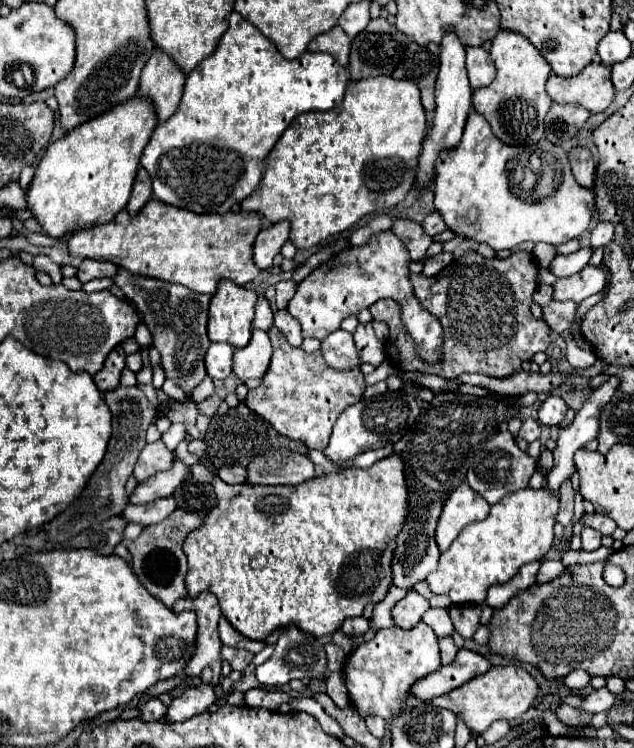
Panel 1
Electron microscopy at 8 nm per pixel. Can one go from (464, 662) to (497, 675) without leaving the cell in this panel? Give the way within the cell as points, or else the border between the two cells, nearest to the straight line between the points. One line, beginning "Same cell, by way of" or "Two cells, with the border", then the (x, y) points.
Two cells, with the border (430, 704), (432, 698), (450, 693), (452, 690), (468, 682), (468, 680), (484, 674), (484, 672), (490, 670), (491, 666)

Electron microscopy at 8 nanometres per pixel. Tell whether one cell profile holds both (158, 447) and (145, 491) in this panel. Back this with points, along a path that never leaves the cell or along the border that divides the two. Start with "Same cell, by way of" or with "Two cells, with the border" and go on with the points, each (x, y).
Two cells, with the border (139, 483), (151, 478), (154, 474), (169, 470), (174, 465), (175, 459), (177, 459)

